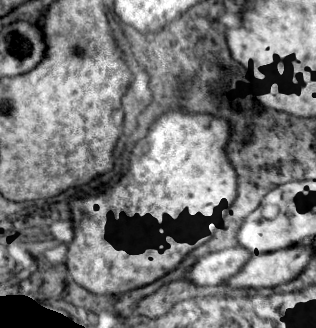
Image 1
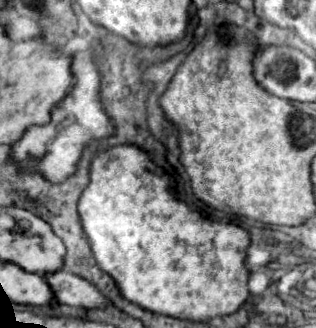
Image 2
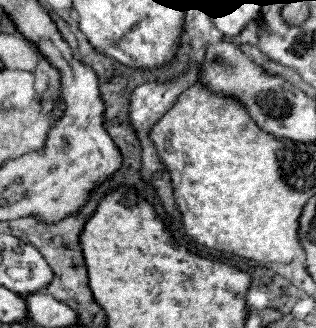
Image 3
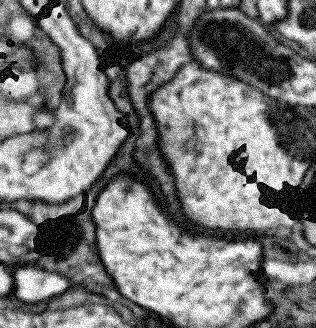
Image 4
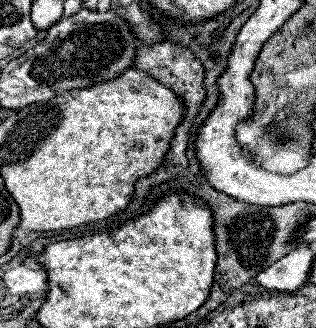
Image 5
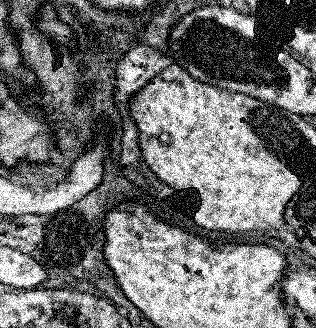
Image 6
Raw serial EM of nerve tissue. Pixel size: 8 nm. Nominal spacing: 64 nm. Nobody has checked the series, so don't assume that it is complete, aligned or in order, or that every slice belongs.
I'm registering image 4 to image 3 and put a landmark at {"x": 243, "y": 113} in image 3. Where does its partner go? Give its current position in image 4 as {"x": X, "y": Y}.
{"x": 249, "y": 83}

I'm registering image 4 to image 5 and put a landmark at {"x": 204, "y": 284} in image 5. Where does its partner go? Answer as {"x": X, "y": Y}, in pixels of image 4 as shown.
{"x": 119, "y": 273}

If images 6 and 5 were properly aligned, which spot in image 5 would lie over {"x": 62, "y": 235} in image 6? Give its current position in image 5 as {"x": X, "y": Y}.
{"x": 254, "y": 234}

